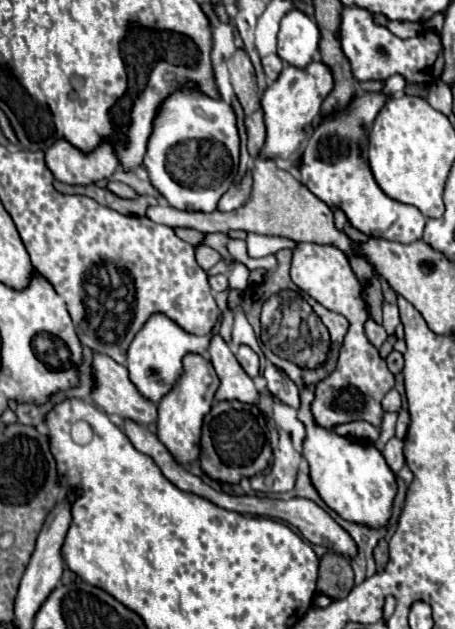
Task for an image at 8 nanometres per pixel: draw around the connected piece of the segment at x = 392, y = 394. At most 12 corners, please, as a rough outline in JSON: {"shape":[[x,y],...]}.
{"shape":[[391,389],[383,401],[383,411],[399,411],[401,397]]}

